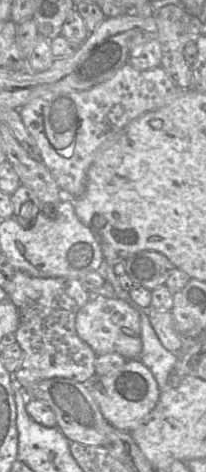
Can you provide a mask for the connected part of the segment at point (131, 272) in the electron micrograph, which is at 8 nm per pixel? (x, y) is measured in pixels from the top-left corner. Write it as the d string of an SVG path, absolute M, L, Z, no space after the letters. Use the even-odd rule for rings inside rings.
M145 250L127 258L125 268L133 285L154 290L166 283L175 266L162 253Z

